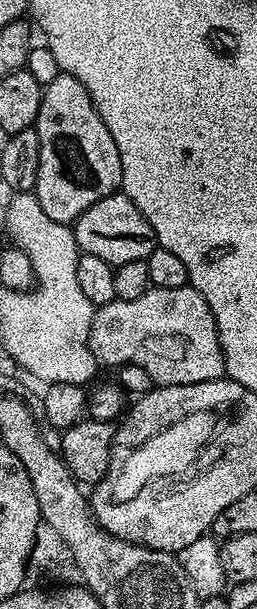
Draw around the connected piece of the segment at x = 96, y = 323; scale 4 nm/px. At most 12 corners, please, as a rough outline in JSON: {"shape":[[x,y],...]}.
{"shape":[[188,284],[96,307],[98,363],[158,386],[226,377],[215,316]]}

